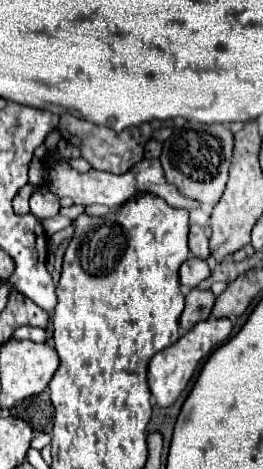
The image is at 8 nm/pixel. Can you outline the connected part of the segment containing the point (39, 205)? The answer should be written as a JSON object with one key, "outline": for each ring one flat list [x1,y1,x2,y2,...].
{"outline":[[38,186,38,190,34,190,32,196,30,196,30,210,36,218,56,216,58,210,60,210,58,196,52,194,46,186]]}

